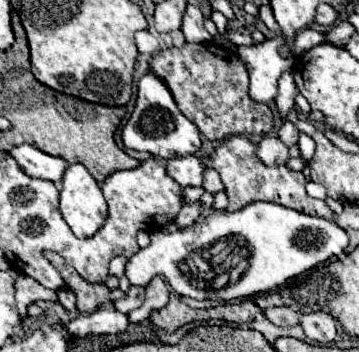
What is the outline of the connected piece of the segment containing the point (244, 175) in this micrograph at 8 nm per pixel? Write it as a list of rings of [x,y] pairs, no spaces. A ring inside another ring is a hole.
[[[232,137],[226,143],[222,143],[214,155],[210,157],[210,165],[220,173],[222,183],[226,187],[226,195],[228,195],[228,207],[230,211],[234,209],[242,209],[246,205],[250,205],[250,201],[270,201],[270,203],[278,203],[282,207],[306,213],[306,215],[314,215],[314,217],[324,217],[324,219],[334,219],[334,211],[328,207],[326,201],[322,199],[314,199],[306,193],[306,179],[300,171],[292,171],[286,165],[284,167],[268,167],[262,165],[262,161],[258,161],[258,155],[254,153],[256,143],[244,139],[244,137]]]

